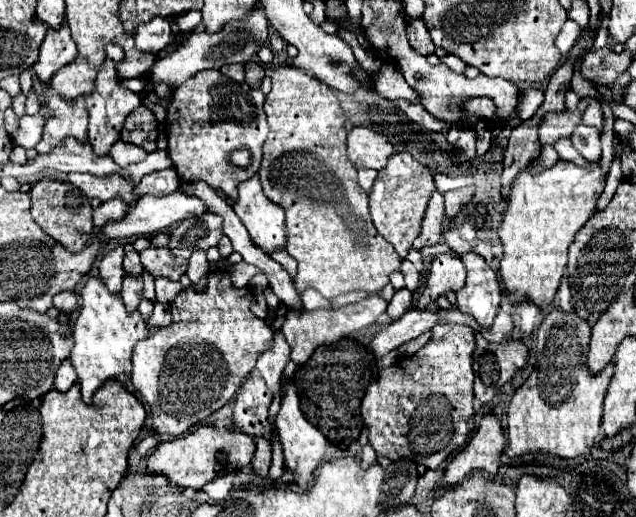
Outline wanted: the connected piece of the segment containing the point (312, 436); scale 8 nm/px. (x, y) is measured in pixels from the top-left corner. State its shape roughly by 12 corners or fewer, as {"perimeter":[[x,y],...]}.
{"perimeter":[[294,383],[284,387],[276,429],[284,467],[302,491],[328,439],[304,417]]}

